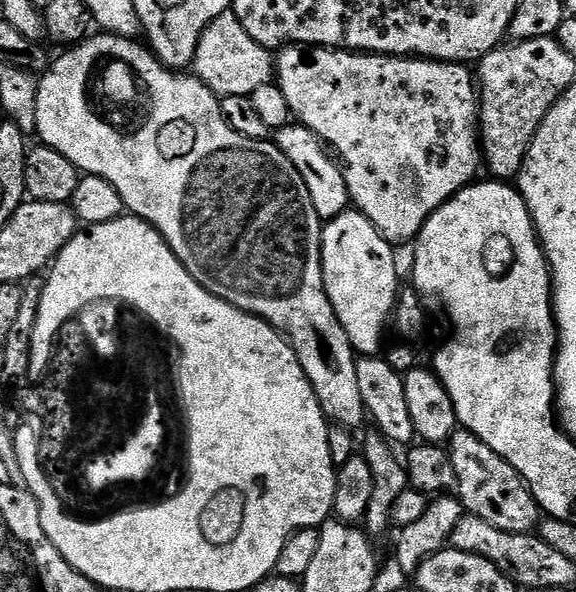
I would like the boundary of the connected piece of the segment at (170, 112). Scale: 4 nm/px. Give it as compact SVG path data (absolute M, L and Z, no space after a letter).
M93 34L88 38L81 41L80 44L72 45L61 57L54 59L49 67L45 69L43 75L40 77L40 84L38 86L38 116L37 116L37 131L36 135L41 136L40 143L46 148L54 148L59 150L59 154L63 154L63 158L71 158L71 162L75 162L75 166L81 169L82 173L90 176L98 176L107 182L111 182L111 186L115 186L115 190L119 190L119 198L122 199L126 209L132 215L138 216L141 220L146 220L153 229L156 230L167 242L167 246L179 258L179 262L184 266L188 272L193 275L195 282L202 284L212 296L218 296L220 300L225 300L231 306L235 306L239 310L249 312L252 316L259 316L262 320L266 320L272 328L277 329L290 344L293 349L297 351L299 362L303 366L303 370L307 374L307 378L313 383L313 389L317 395L317 401L321 404L321 409L324 410L326 417L334 425L347 428L350 430L357 430L361 423L366 423L367 413L365 411L365 403L363 402L363 394L359 394L359 378L357 377L357 362L358 357L355 355L351 342L347 338L347 330L343 330L343 326L339 322L339 318L335 314L335 310L331 306L331 302L325 293L325 283L323 282L323 266L321 265L321 229L323 221L321 215L315 210L315 206L311 202L311 194L307 190L307 182L303 182L303 174L299 174L299 170L295 170L295 166L291 166L291 158L287 158L287 154L283 154L283 150L279 150L279 146L272 139L256 140L255 138L247 138L243 134L239 134L239 130L231 130L231 126L227 122L227 118L223 118L223 110L221 109L221 100L214 92L209 89L205 83L198 80L196 75L193 74L178 74L174 69L166 68L152 51L144 43L138 42L136 39L128 36L110 36L108 34Z

